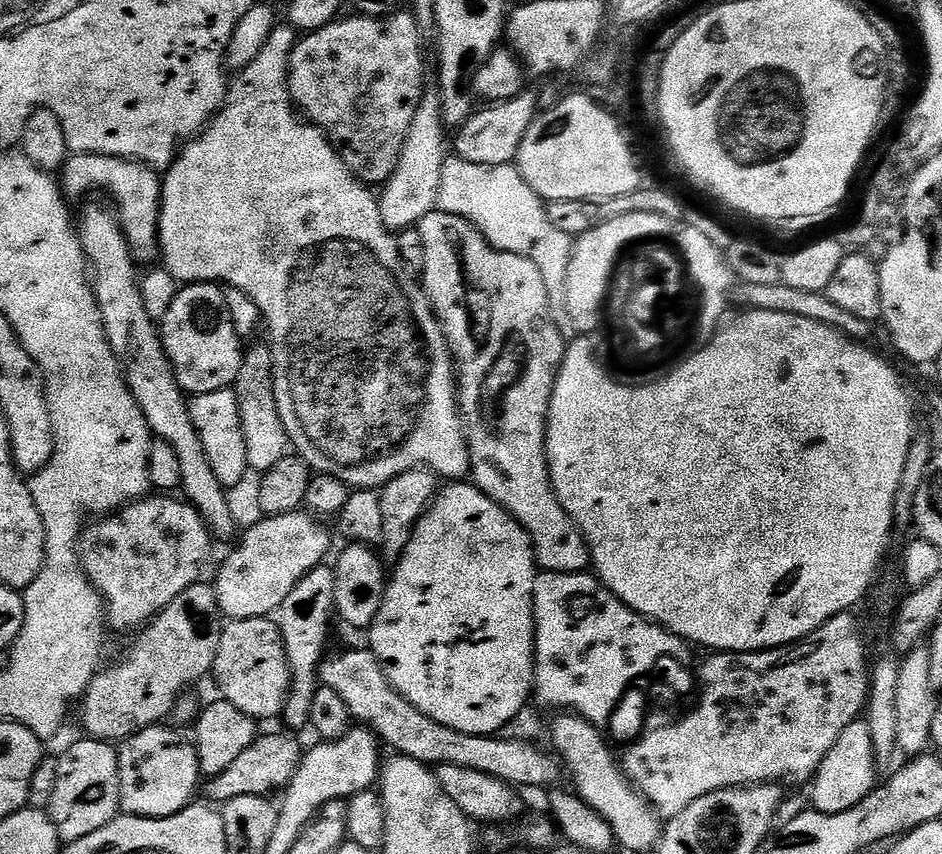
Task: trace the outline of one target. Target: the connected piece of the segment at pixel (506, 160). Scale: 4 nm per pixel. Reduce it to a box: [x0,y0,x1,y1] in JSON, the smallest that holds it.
[455,90,542,166]

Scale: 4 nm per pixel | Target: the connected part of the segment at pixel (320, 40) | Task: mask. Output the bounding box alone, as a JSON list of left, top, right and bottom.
[288,10,425,186]

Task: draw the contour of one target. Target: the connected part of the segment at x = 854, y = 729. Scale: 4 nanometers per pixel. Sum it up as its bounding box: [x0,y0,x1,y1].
[810,719,878,814]

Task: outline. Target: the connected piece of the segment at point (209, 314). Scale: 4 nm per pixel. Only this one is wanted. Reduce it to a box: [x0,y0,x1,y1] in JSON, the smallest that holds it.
[162,282,245,394]

